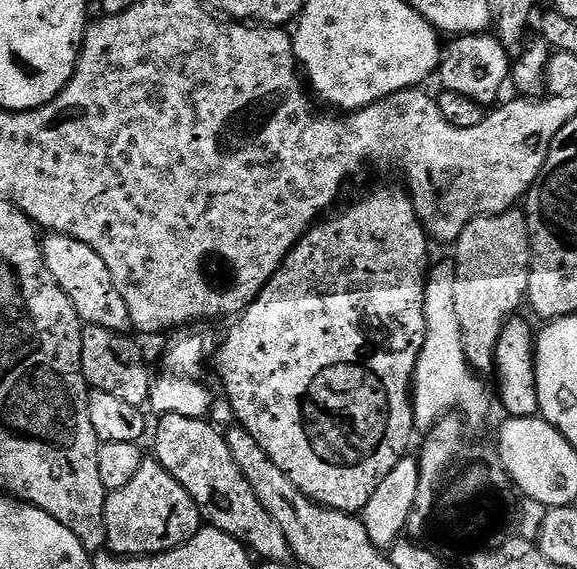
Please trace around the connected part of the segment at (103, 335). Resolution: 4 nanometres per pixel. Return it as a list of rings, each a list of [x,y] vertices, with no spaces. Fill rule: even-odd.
[[[86,326],[81,332],[81,372],[92,390],[114,395],[127,405],[144,408],[149,402],[151,374],[140,345],[129,337],[120,331]]]

